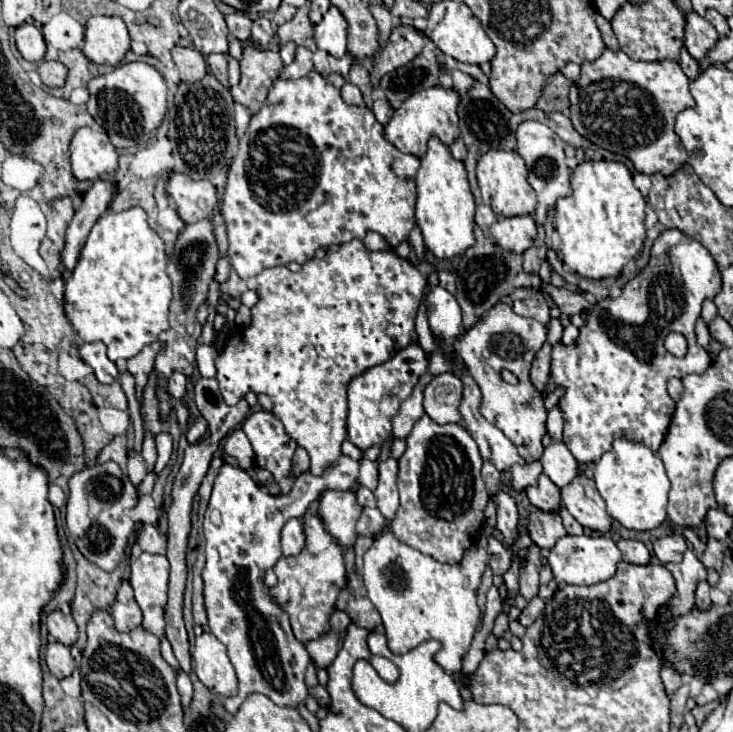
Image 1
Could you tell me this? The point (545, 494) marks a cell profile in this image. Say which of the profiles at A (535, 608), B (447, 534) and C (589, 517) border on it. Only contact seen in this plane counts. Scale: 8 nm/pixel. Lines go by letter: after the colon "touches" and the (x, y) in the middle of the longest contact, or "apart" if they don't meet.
A: apart
B: apart
C: touches (561, 498)

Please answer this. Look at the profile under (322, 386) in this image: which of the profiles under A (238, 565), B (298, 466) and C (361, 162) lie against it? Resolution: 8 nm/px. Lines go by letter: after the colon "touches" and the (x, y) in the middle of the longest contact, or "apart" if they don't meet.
A: touches (325, 466)
B: touches (307, 453)
C: touches (270, 267)

